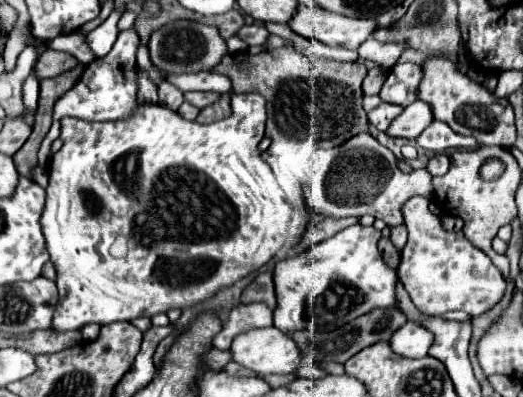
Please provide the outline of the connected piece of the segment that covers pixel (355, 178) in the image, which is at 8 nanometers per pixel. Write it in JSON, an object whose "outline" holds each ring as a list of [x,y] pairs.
{"outline":[[[360,133],[340,147],[321,149],[314,137],[290,139],[276,135],[270,139],[266,162],[287,197],[302,197],[311,215],[326,215],[332,219],[374,215],[388,227],[402,225],[402,207],[416,195],[432,195],[432,175],[426,169],[402,173],[390,149],[380,145],[370,133]]]}

